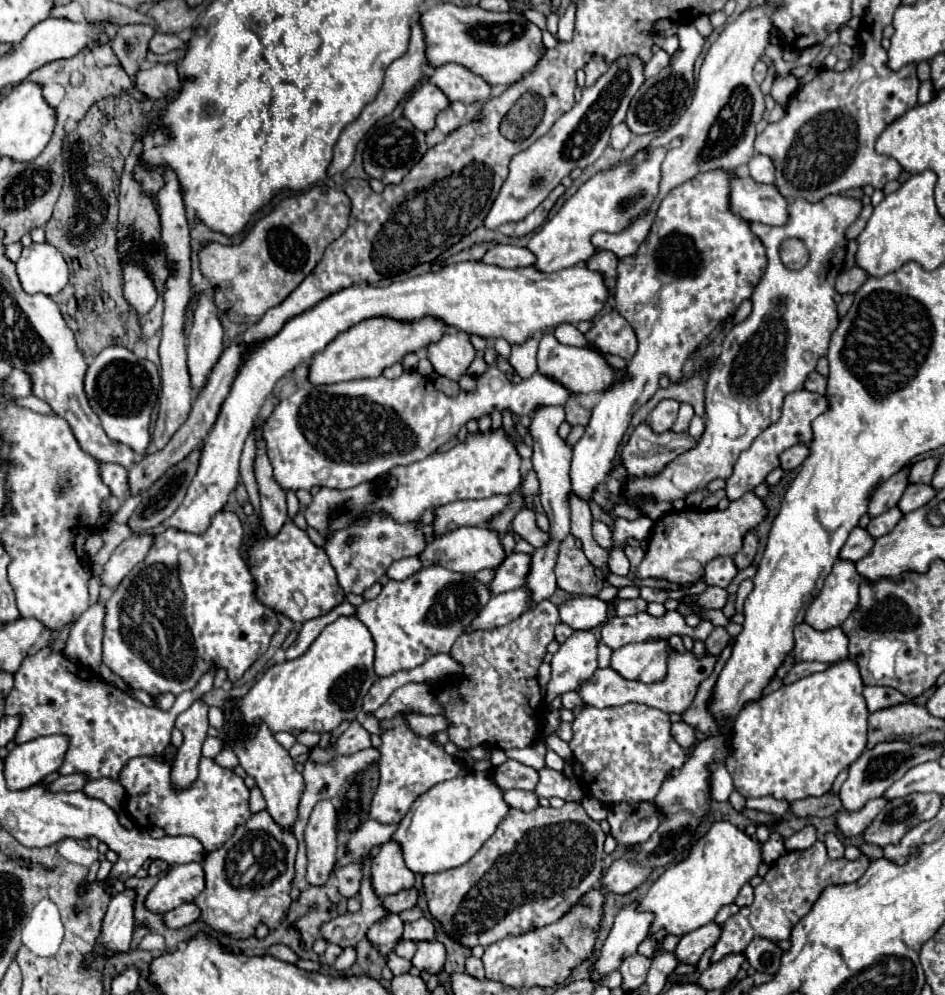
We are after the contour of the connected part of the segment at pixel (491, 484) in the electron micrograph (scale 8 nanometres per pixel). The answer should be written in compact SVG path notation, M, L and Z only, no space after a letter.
M502 428L476 436L468 434L466 442L454 446L452 450L444 454L430 454L428 458L408 466L396 466L388 474L396 478L398 484L386 494L376 490L376 482L366 482L348 490L320 488L318 494L312 496L312 502L302 508L306 524L318 530L318 534L326 540L336 530L344 530L344 526L372 514L390 516L400 524L408 524L416 522L428 508L438 508L456 500L478 500L496 494L510 494L522 482L520 456Z

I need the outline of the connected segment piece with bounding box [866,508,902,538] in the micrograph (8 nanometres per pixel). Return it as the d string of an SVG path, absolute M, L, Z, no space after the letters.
M890 508L888 512L872 518L870 524L866 526L866 530L868 530L868 534L870 534L872 538L880 538L880 536L888 534L888 532L898 524L900 518L902 518L902 512L900 512L898 508Z

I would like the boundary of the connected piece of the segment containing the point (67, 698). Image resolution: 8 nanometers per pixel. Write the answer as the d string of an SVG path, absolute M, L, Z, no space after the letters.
M46 646L34 656L28 656L14 672L14 686L6 696L4 714L20 716L20 728L14 736L16 744L50 734L64 734L70 738L58 774L68 776L80 772L86 780L118 780L120 770L128 760L138 756L156 756L170 746L176 716L202 698L212 688L212 682L214 672L206 672L192 690L178 694L170 710L148 708L140 700L130 698L124 690L102 682L94 672L68 662L62 652Z

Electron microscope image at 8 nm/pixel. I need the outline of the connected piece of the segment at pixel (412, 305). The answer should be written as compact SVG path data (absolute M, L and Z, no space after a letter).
M482 262L448 264L438 272L414 276L390 286L356 284L336 294L330 294L310 310L290 318L276 336L260 340L246 348L230 392L220 406L218 418L210 434L206 436L198 472L180 508L160 526L142 532L134 532L130 526L110 520L102 530L104 548L90 558L92 574L98 576L102 572L102 566L108 562L112 550L128 538L160 534L166 528L202 534L210 526L210 518L224 508L238 484L238 462L244 440L254 428L254 420L264 400L274 390L276 382L286 372L292 372L296 366L308 362L316 352L322 352L340 332L346 332L350 326L378 316L394 318L408 324L418 322L424 316L436 316L446 326L454 326L466 334L476 334L482 338L504 338L510 344L524 344L538 330L554 328L562 322L578 324L582 320L592 320L602 310L606 296L608 288L604 284L604 276L588 270L586 264L576 264L572 268L544 274L538 272L534 266L508 270L500 266L488 266Z

